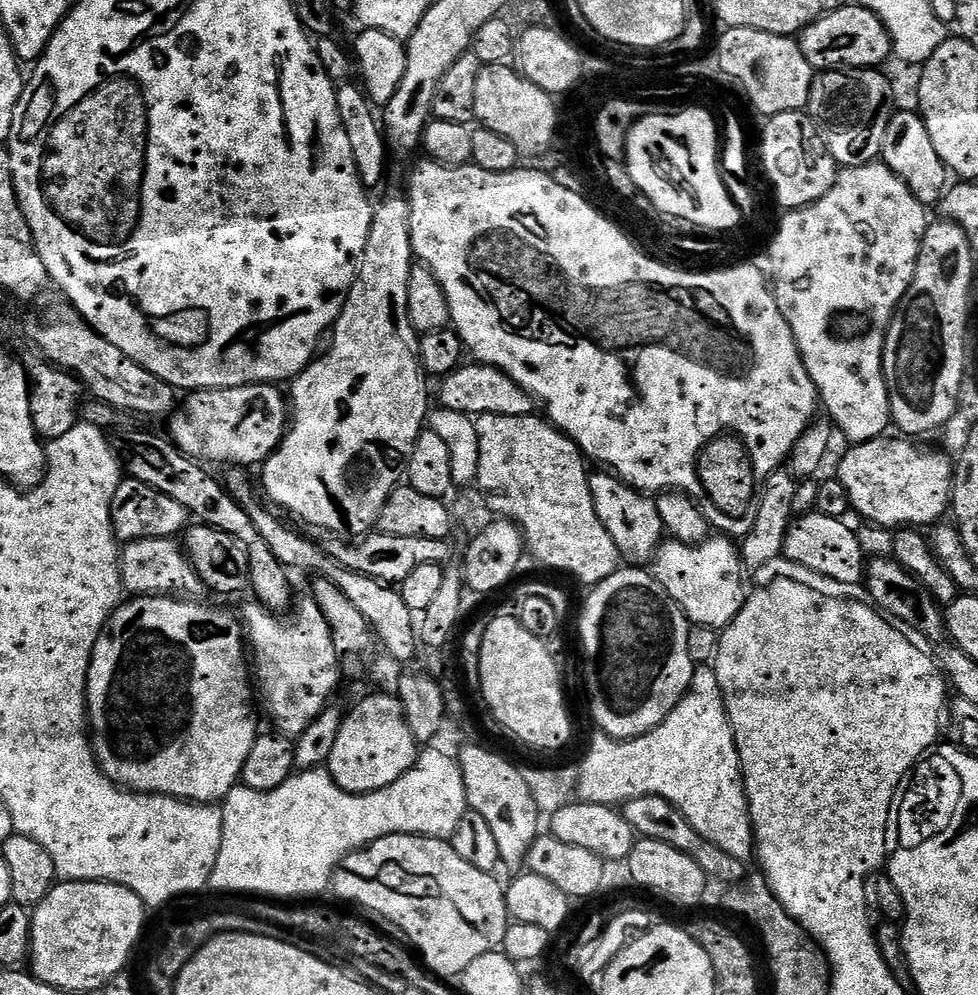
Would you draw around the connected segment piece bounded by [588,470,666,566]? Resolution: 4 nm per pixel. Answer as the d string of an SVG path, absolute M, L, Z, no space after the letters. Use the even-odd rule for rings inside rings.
M600 470L597 476L596 473L589 475L588 481L590 494L594 498L594 510L602 526L606 526L606 534L614 538L614 546L618 546L621 557L632 566L647 565L666 536L662 518L658 518L655 499L625 484L619 476L604 470Z

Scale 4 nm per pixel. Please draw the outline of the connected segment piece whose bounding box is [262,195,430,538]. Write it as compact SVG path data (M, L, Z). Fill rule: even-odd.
M403 195L388 196L381 204L375 205L372 214L372 225L366 238L366 250L364 257L360 259L356 270L356 280L352 284L352 289L344 297L344 308L340 311L340 317L332 328L333 345L330 352L325 357L313 359L312 363L291 381L292 396L290 392L290 423L288 431L284 433L284 440L272 455L264 461L262 471L264 471L264 492L263 495L273 500L277 504L277 509L285 508L292 516L297 516L304 524L309 524L312 528L321 528L332 538L363 538L373 531L379 523L379 517L386 506L390 494L398 487L406 476L408 459L414 450L417 438L425 431L426 421L430 415L428 408L428 384L426 373L420 366L420 341L418 333L412 327L408 317L408 283L414 263L414 253L410 242L410 226L408 219L410 210L408 201Z

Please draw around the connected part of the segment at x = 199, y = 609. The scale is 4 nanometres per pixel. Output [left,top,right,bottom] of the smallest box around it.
[86,595,258,804]

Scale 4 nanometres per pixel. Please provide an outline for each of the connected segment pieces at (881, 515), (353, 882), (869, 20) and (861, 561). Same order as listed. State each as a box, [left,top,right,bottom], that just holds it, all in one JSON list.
[[838,438,953,530],[330,836,510,978],[798,2,893,70],[782,512,866,584]]

